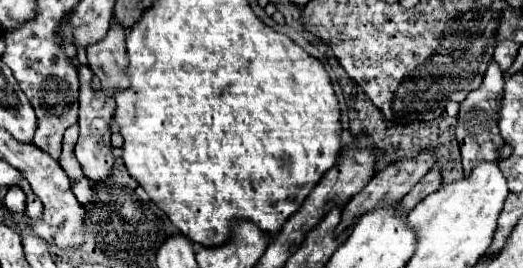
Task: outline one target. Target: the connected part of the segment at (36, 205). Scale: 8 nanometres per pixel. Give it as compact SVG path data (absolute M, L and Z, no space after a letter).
M27 196L27 210L25 212L29 218L41 218L41 214L43 214L41 200L37 196Z

